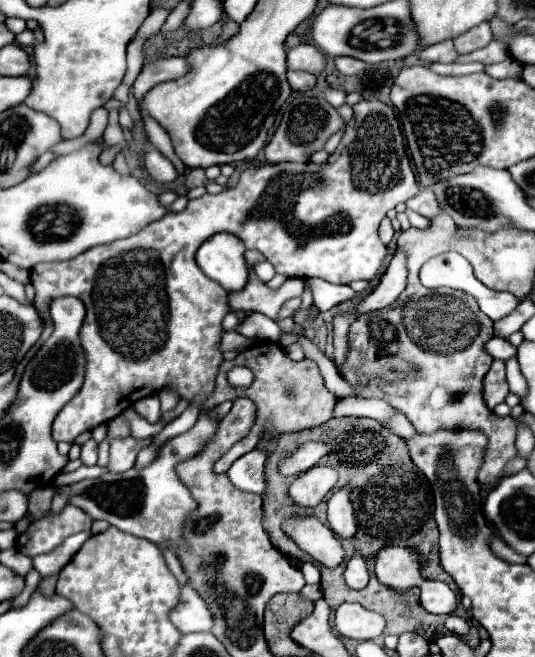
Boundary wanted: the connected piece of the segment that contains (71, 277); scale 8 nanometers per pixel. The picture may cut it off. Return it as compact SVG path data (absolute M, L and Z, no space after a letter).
M364 99L352 109L354 117L326 165L318 167L308 161L248 167L242 171L236 186L228 187L218 195L206 193L200 199L192 199L184 211L168 213L162 219L152 221L128 239L96 245L70 261L40 263L32 269L32 285L36 287L34 307L44 321L40 343L44 343L54 329L50 319L50 303L54 299L70 295L82 299L86 305L86 319L80 329L80 339L88 355L86 379L80 393L56 415L52 425L54 441L74 443L81 433L108 423L136 401L156 395L162 389L176 391L176 395L190 405L204 407L204 401L214 391L218 367L224 361L222 351L218 349L222 339L222 319L232 311L228 307L230 291L208 279L196 265L195 254L208 237L219 232L234 233L244 241L246 249L264 253L276 267L276 273L288 277L320 277L346 285L356 279L372 279L378 273L386 257L386 245L378 237L378 225L390 209L414 197L420 191L420 185L412 173L394 109L376 99Z

